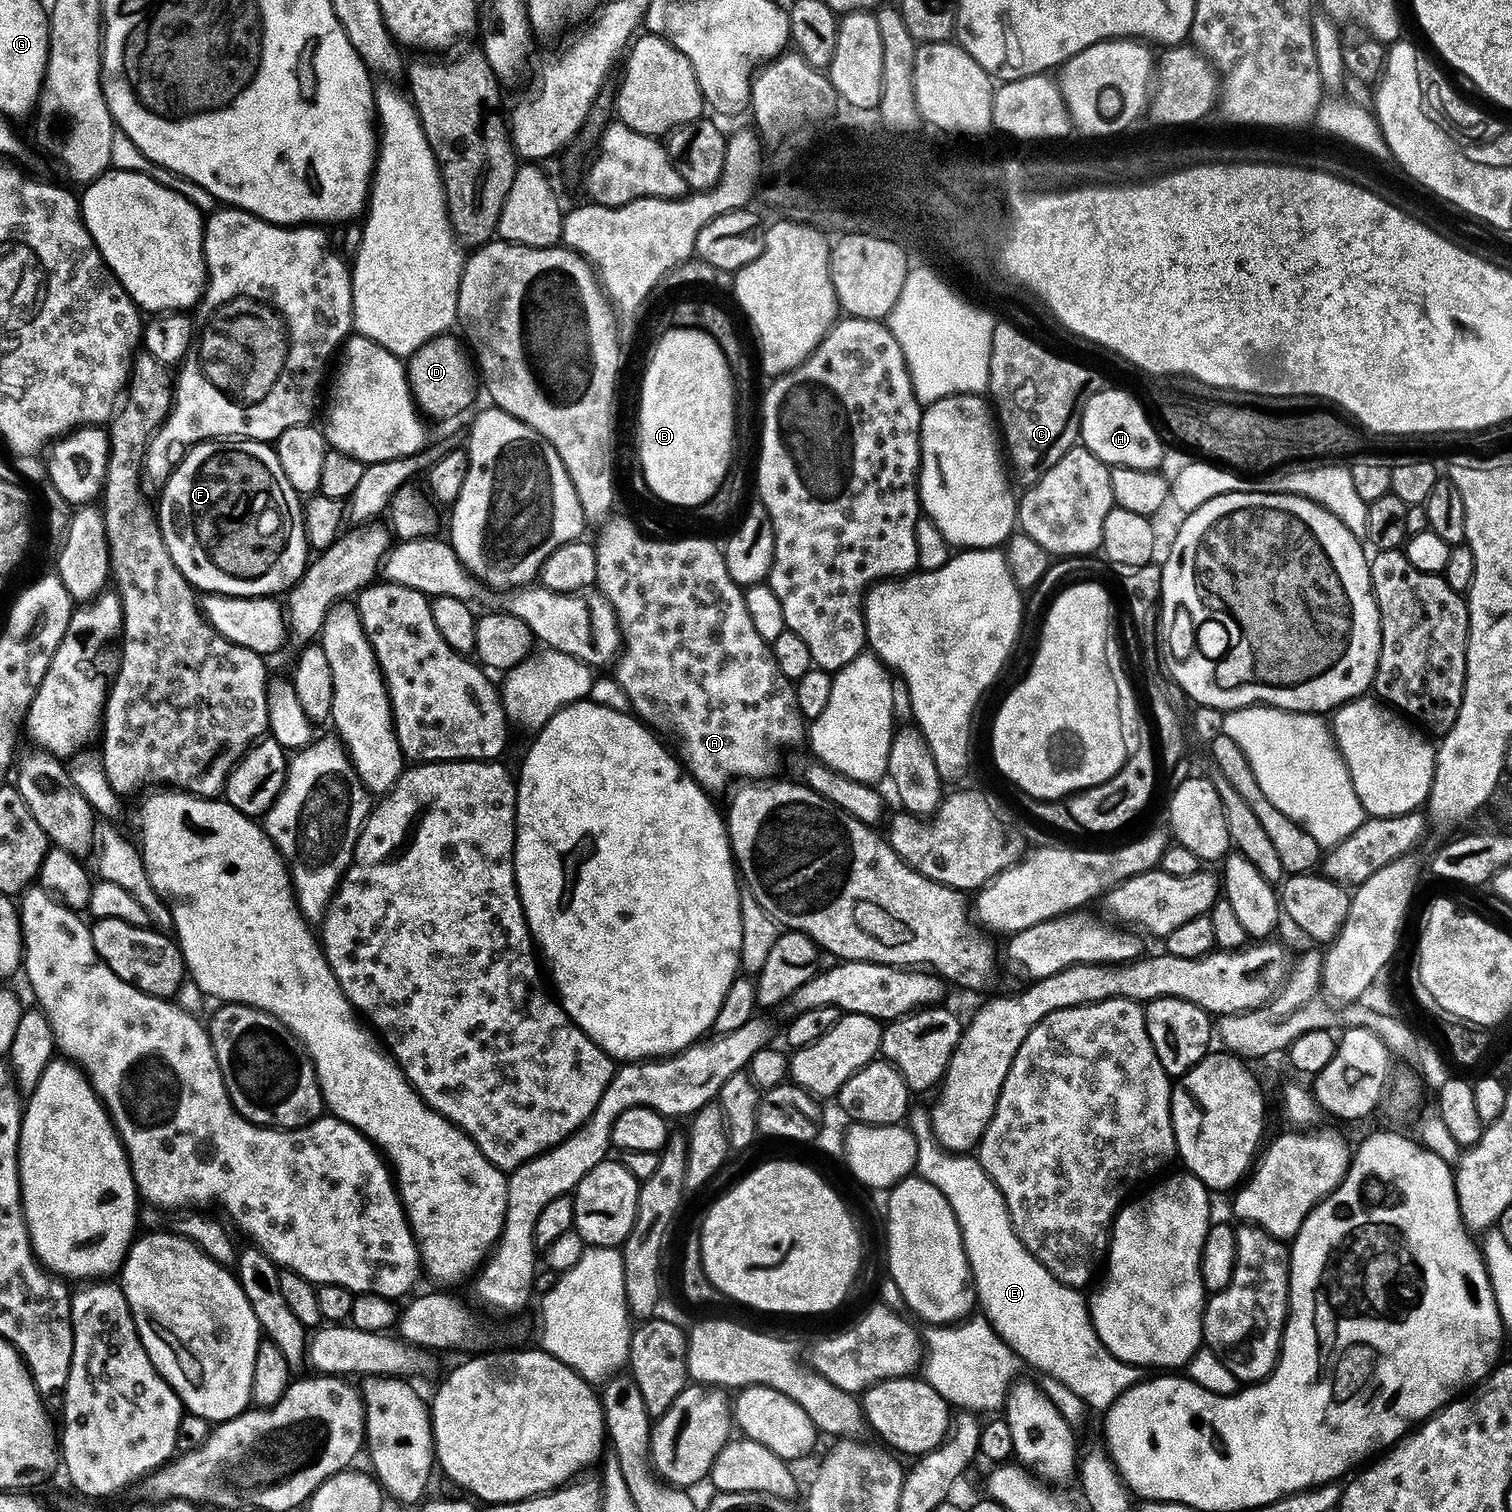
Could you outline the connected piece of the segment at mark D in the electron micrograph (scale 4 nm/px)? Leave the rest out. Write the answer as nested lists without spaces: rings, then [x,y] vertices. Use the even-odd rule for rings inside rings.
[[[450,334],[440,336],[420,348],[407,363],[413,400],[425,417],[452,420],[462,415],[476,400],[478,376],[469,355],[466,356],[463,343],[459,342]]]

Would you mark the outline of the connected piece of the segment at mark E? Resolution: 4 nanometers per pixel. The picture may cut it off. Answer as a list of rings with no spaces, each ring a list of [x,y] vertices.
[[[925,1134],[918,1139],[916,1172],[936,1186],[953,1207],[961,1226],[961,1234],[964,1235],[965,1250],[968,1252],[972,1279],[982,1310],[984,1306],[983,1315],[1027,1367],[1029,1364],[1045,1372],[1045,1377],[1062,1382],[1062,1386],[1074,1390],[1074,1394],[1078,1394],[1078,1398],[1082,1398],[1082,1402],[1086,1402],[1093,1413],[1099,1414],[1108,1413],[1126,1390],[1141,1383],[1141,1369],[1114,1358],[1114,1354],[1102,1346],[1102,1338],[1098,1338],[1092,1329],[1089,1301],[1083,1300],[1080,1297],[1083,1295],[1077,1289],[1058,1282],[1058,1278],[1054,1278],[1054,1274],[1050,1274],[1050,1270],[1046,1270],[1046,1266],[1042,1266],[1042,1262],[1038,1262],[1030,1250],[1026,1250],[1026,1246],[1022,1246],[1010,1222],[1006,1202],[979,1159],[968,1154],[950,1154],[935,1138]]]

